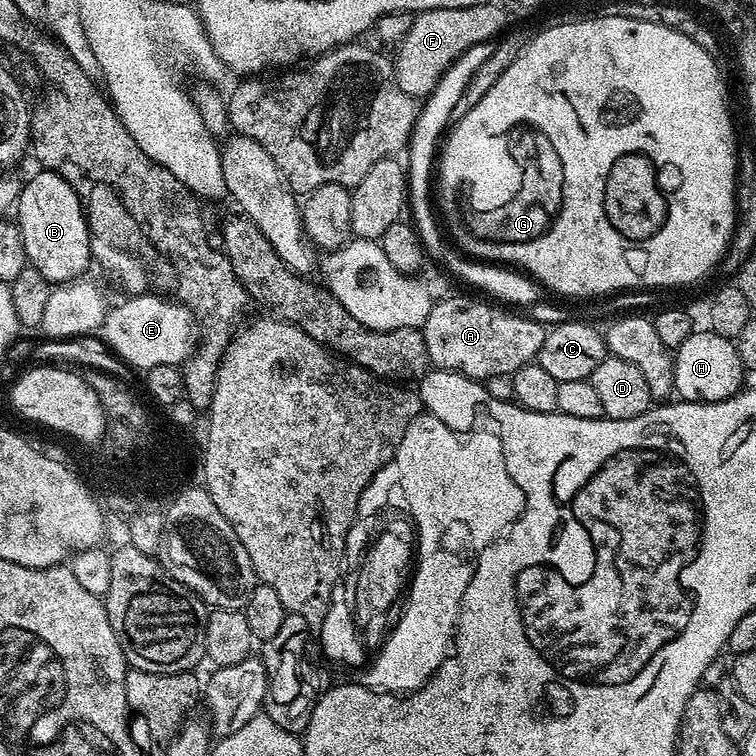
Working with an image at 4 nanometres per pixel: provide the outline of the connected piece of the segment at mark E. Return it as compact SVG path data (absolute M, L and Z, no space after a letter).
M132 294L105 313L98 335L129 369L147 370L167 364L183 365L198 347L198 321L187 304L160 294Z

